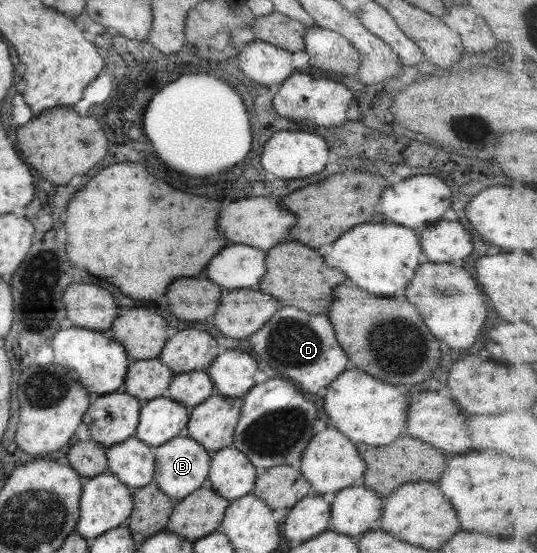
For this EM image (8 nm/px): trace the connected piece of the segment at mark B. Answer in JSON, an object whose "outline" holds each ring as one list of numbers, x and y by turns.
{"outline":[[190,436,172,437,171,440,165,441,162,445,152,448,152,452,154,457,153,483,171,500,181,500,195,489,200,488,200,485,206,481,210,453]]}

